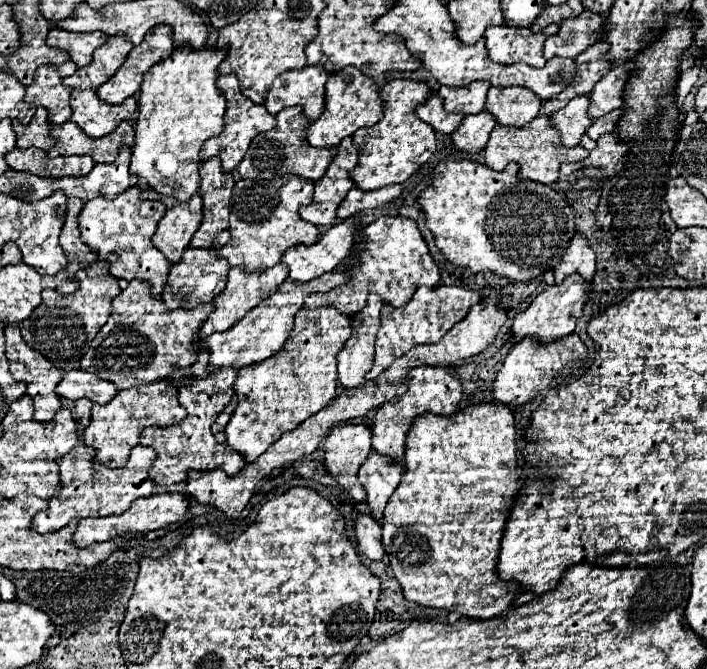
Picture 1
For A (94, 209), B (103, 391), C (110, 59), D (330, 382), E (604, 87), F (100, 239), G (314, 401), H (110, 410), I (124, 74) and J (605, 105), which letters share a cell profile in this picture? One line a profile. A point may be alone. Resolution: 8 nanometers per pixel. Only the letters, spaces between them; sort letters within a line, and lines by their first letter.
A F
B
C
D G
E J
H
I

